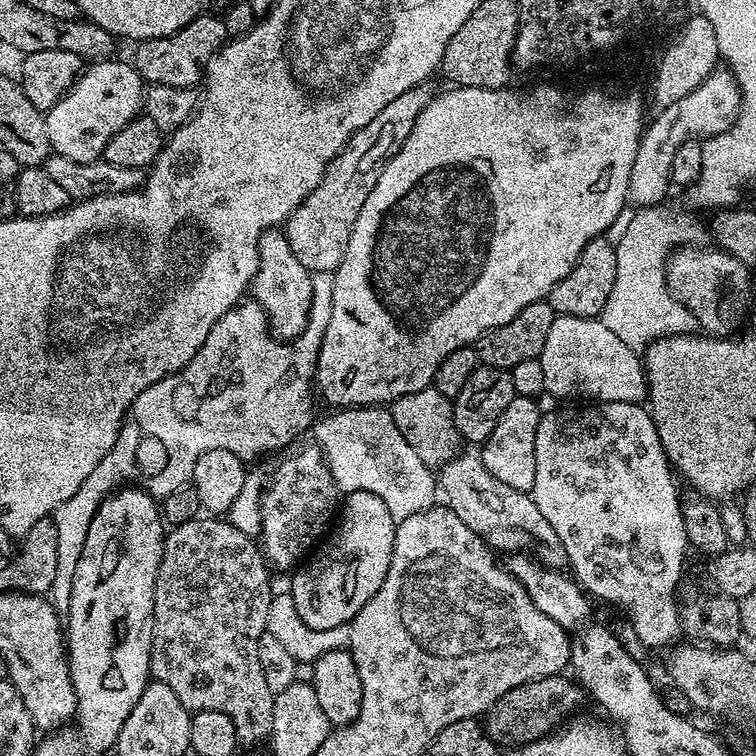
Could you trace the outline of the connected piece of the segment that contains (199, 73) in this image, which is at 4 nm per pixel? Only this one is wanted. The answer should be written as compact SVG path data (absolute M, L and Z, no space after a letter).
M205 14L194 18L174 34L139 41L135 45L134 63L140 71L141 78L149 85L196 88L203 81L208 63L214 53L220 51L220 47L227 44L229 39L223 19L216 14Z

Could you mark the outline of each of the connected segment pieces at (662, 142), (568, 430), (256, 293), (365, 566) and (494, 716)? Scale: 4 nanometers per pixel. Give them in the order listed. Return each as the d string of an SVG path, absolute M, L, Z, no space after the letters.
M728 70L711 72L686 98L674 102L669 108L661 108L656 118L647 123L640 136L638 154L634 154L634 166L630 166L628 200L636 203L637 209L660 206L665 203L664 195L672 184L670 166L674 154L682 142L693 138L707 138L724 131L740 113L740 94L732 73Z
M610 401L588 402L583 406L564 407L568 408L556 408L553 412L545 411L538 422L538 434L534 434L534 486L530 493L532 500L538 506L538 510L542 510L546 522L550 522L550 526L554 526L554 534L558 534L558 542L562 542L568 555L568 568L571 575L585 593L592 598L597 596L598 599L605 600L608 604L632 608L630 621L645 646L649 650L664 647L667 649L677 639L675 636L679 637L682 632L680 608L678 603L676 604L675 592L676 587L680 584L680 575L684 572L684 555L690 552L690 545L686 538L684 515L680 512L682 496L681 493L676 493L677 477L674 475L672 465L668 462L667 454L664 453L662 442L658 438L658 430L652 421L651 411L643 403Z
M267 228L256 243L258 266L250 285L251 299L260 304L268 316L268 327L273 337L291 342L303 332L312 318L312 273L294 258L288 249L283 231Z
M358 490L343 497L338 519L331 529L332 537L330 532L311 557L313 560L309 559L291 573L290 593L303 622L315 630L351 624L358 610L362 610L362 606L366 606L366 602L378 594L382 582L386 582L386 570L390 570L390 558L394 554L397 523L389 507L377 494Z
M564 674L547 676L531 680L522 686L514 686L514 690L506 690L502 698L498 698L488 707L482 720L484 733L498 746L529 744L547 736L557 726L563 725L580 704L582 689L579 683L571 679L568 681L566 677Z

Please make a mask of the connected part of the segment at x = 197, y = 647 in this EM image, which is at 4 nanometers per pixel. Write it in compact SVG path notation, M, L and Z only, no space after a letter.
M197 518L190 522L169 527L164 537L162 546L162 562L158 566L158 578L156 579L156 589L154 590L154 618L152 619L152 649L150 650L150 676L157 684L170 686L174 690L178 702L186 706L190 714L205 712L206 710L218 710L218 714L226 714L230 722L234 722L236 739L241 745L256 744L259 740L267 741L272 734L272 723L274 722L274 702L275 695L266 686L265 675L262 674L262 665L258 658L258 640L265 632L267 610L274 595L272 580L268 577L270 573L269 565L264 559L264 555L257 541L251 536L247 536L237 526L229 523L224 518Z

